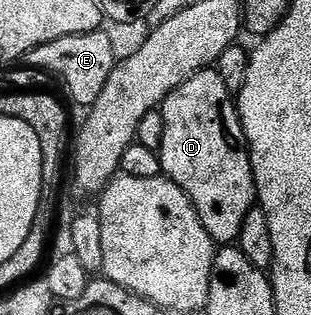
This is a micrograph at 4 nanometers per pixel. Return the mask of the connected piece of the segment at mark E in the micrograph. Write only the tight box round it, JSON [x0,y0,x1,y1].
[26,30,118,109]

